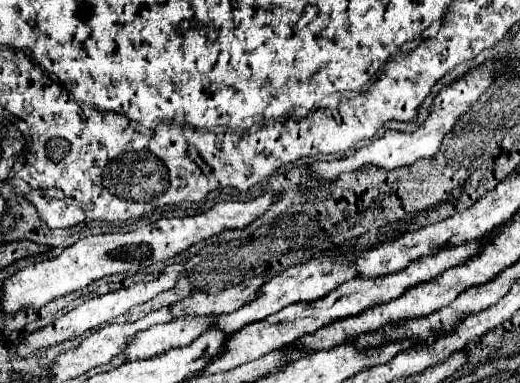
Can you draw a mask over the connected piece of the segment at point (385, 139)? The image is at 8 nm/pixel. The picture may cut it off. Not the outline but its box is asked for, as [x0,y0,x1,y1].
[308,64,502,182]

